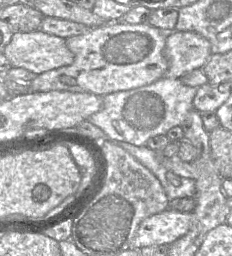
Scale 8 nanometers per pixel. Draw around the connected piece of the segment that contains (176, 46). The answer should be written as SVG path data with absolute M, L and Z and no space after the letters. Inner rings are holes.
M193 31L166 33L164 55L168 62L165 77L180 79L194 69L202 69L212 54L208 39Z

